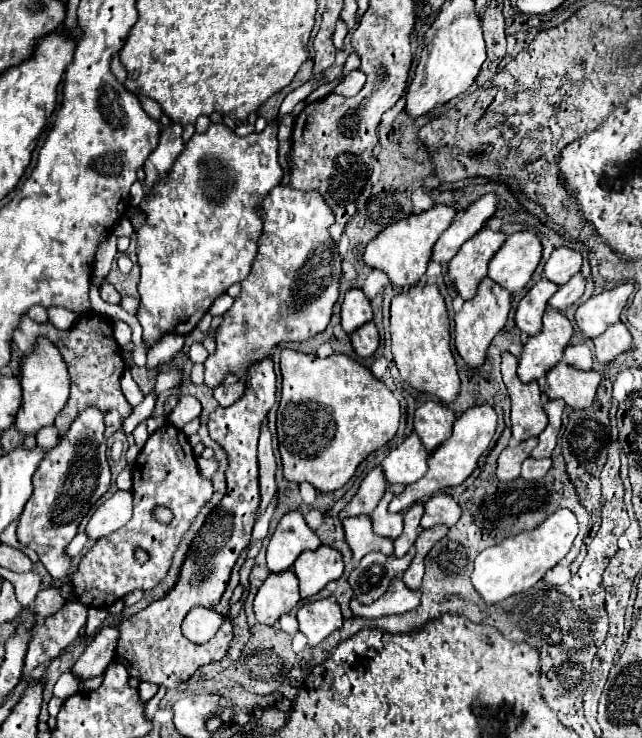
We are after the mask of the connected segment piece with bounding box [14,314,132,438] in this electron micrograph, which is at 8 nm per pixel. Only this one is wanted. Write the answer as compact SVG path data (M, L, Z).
M24 314L22 322L18 324L18 330L14 330L14 346L22 354L28 354L34 348L36 338L40 338L40 336L48 338L54 346L58 346L58 350L68 366L68 372L70 372L70 398L56 418L56 426L58 426L60 434L64 434L70 428L70 424L78 412L82 412L88 406L98 406L104 414L106 438L110 438L122 426L122 420L132 412L132 406L126 402L126 398L120 390L120 376L124 374L124 360L122 360L118 344L114 342L114 336L112 336L112 320L94 316L94 314L86 314L78 320L78 324L72 330L64 332L64 330L54 328L50 322L38 324Z

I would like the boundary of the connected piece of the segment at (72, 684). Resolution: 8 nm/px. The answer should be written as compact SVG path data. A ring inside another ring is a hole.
M65 672L55 683L53 695L64 701L79 692L79 688L79 680L71 672Z

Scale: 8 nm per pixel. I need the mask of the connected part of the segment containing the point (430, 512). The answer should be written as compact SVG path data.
M436 494L424 506L426 512L422 516L422 528L432 528L436 524L454 526L460 518L460 506L450 494Z

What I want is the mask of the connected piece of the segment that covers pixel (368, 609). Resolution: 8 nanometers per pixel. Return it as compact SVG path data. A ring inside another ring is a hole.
M394 578L382 594L382 598L374 600L372 604L360 604L356 598L352 598L350 608L354 616L364 616L364 618L380 618L380 616L390 616L390 614L404 614L408 610L414 610L420 604L420 592L406 588L402 578Z

